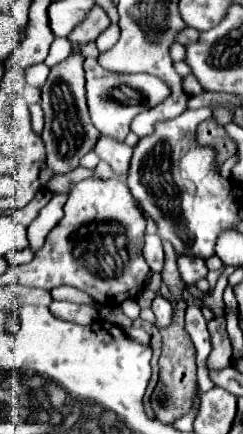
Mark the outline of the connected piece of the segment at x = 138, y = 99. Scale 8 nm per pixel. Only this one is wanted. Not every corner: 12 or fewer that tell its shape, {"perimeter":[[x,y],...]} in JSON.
{"perimeter":[[86,58],[92,124],[124,140],[130,120],[170,96],[150,74]]}

